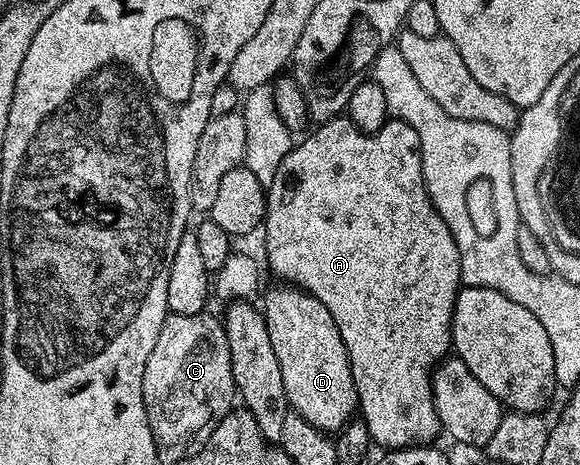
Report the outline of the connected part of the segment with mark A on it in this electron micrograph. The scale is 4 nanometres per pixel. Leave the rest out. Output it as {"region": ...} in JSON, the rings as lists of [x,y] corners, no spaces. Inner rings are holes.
{"region":[[[335,117],[319,122],[314,132],[311,130],[303,143],[295,142],[290,148],[288,157],[284,157],[284,161],[280,161],[280,169],[276,169],[276,177],[272,177],[272,181],[266,187],[266,217],[264,220],[264,232],[266,231],[266,259],[270,262],[270,267],[279,275],[279,280],[285,281],[287,284],[300,287],[307,291],[312,297],[316,297],[324,305],[324,309],[328,309],[328,313],[332,313],[332,317],[336,321],[336,329],[340,333],[340,337],[344,341],[344,345],[348,349],[348,361],[352,369],[352,381],[356,385],[356,393],[358,394],[358,411],[363,423],[366,424],[371,440],[375,444],[378,443],[382,449],[397,449],[400,447],[421,447],[430,445],[435,442],[434,438],[440,435],[440,426],[437,417],[436,405],[433,403],[433,389],[431,387],[431,375],[435,367],[451,354],[452,344],[450,341],[450,326],[452,325],[452,313],[456,305],[456,297],[462,283],[462,270],[460,269],[460,249],[456,245],[456,241],[452,237],[452,233],[448,229],[448,225],[438,216],[438,212],[434,210],[434,206],[430,204],[430,198],[426,196],[426,186],[424,185],[424,177],[422,176],[422,150],[420,149],[420,137],[416,137],[416,129],[412,129],[412,125],[404,125],[399,119],[390,119],[381,127],[375,135],[366,135],[362,131],[356,129],[356,125],[352,125],[349,119],[345,117]]]}

